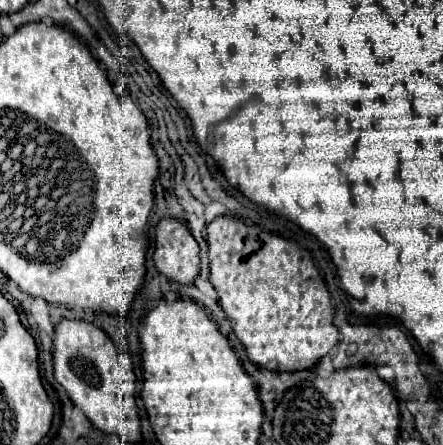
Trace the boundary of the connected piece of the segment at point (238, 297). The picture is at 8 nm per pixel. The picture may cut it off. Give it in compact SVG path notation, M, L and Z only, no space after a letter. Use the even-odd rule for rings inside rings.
M216 218L208 224L210 282L218 292L220 306L232 324L234 334L248 352L248 358L272 372L298 372L316 366L338 342L338 328L332 324L334 308L328 288L312 262L310 252L282 236L238 224L234 218Z

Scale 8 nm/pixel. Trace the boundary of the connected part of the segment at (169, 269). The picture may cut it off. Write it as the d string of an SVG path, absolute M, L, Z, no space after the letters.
M162 220L156 228L154 264L162 276L178 284L194 284L200 272L200 248L180 220Z

